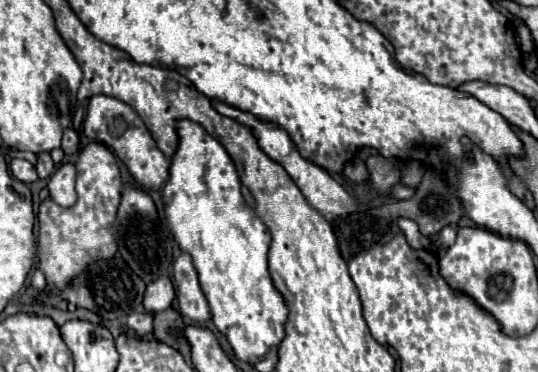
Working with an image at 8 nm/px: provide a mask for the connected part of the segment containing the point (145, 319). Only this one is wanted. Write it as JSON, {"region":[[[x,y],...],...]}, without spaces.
{"region":[[[132,312],[132,314],[126,318],[126,330],[134,332],[138,338],[148,336],[148,334],[152,332],[152,314],[148,314],[148,312],[144,312],[144,314]]]}

